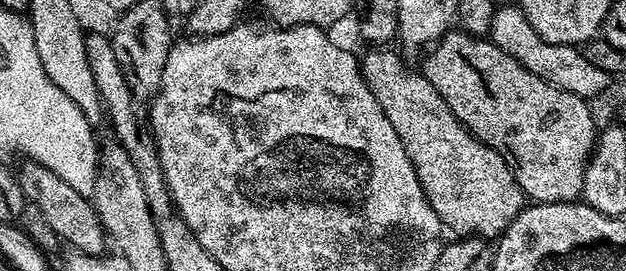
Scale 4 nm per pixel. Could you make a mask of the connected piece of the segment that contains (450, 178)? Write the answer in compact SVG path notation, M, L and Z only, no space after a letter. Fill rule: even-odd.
M372 47L362 57L362 72L365 83L370 87L374 99L386 111L386 119L394 123L394 131L398 131L398 139L402 139L402 147L406 147L406 155L414 163L414 171L422 183L428 202L438 215L441 226L445 230L453 229L453 234L461 238L479 237L481 239L499 238L510 227L520 210L525 208L526 198L520 185L514 179L512 168L505 163L497 149L483 145L470 130L446 107L446 99L438 95L434 83L425 79L423 72L407 69L404 61L388 47Z

